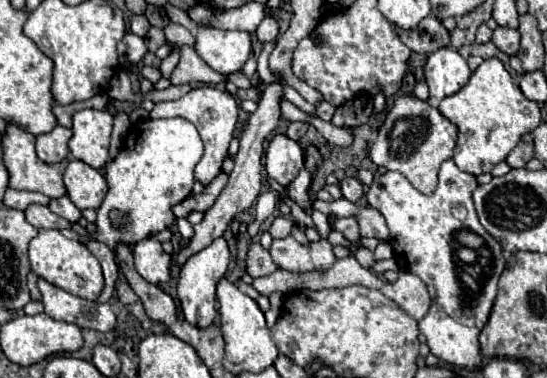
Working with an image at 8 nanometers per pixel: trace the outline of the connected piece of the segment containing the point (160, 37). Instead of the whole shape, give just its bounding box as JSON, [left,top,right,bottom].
[144,28,166,52]

